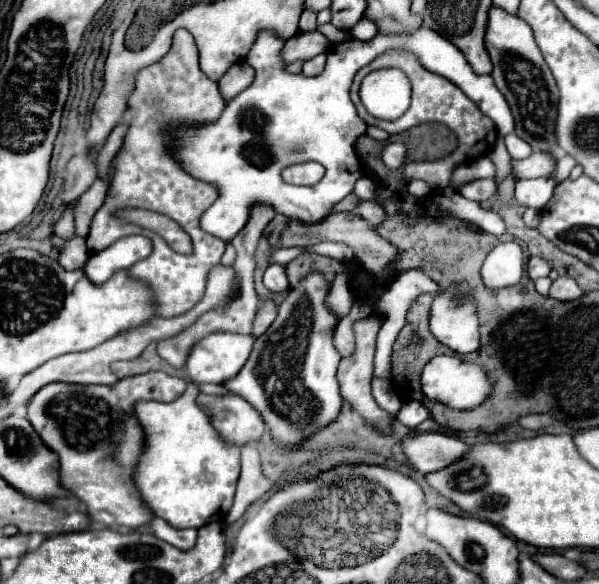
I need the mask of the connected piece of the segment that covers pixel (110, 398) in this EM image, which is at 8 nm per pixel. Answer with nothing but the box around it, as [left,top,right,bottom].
[27,371,187,529]

